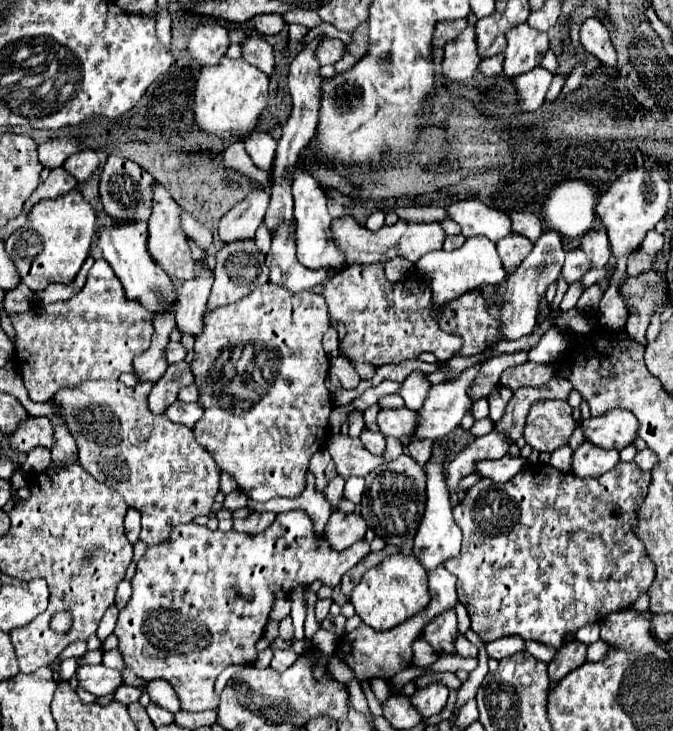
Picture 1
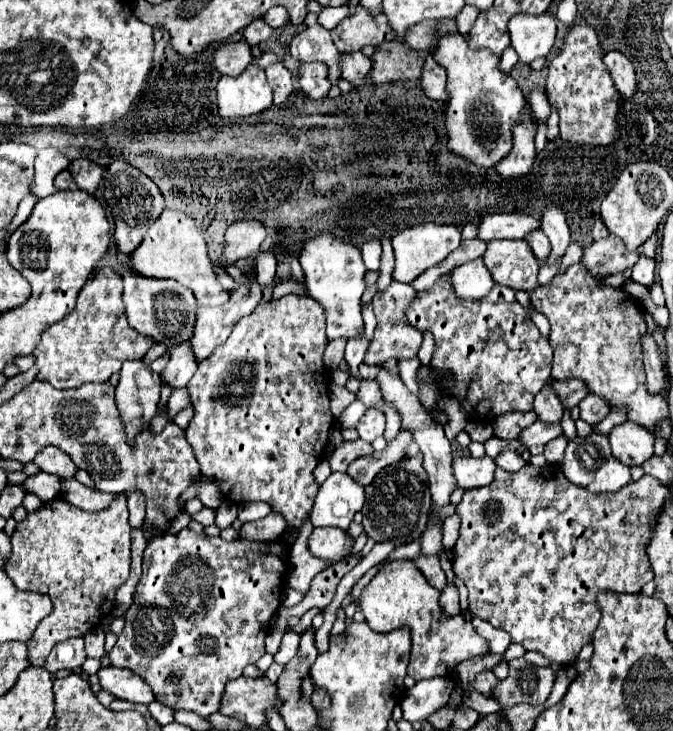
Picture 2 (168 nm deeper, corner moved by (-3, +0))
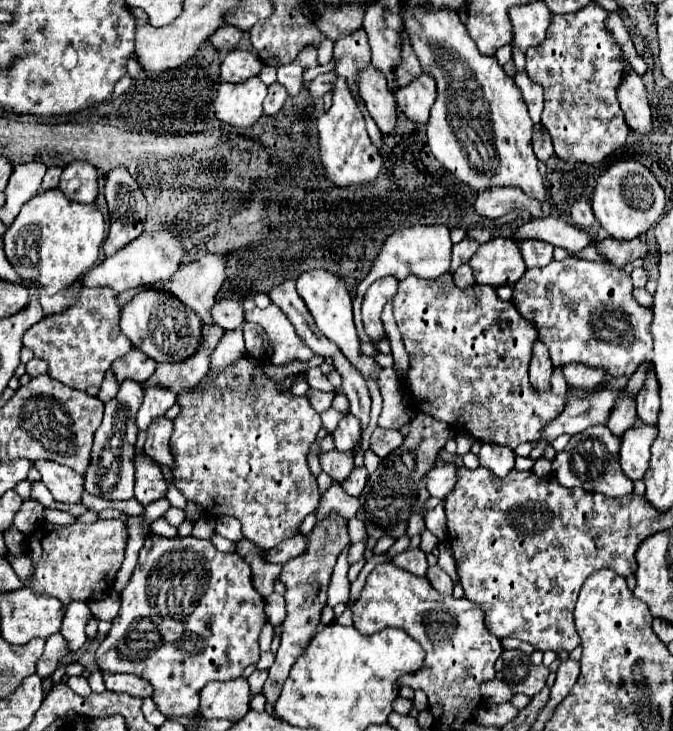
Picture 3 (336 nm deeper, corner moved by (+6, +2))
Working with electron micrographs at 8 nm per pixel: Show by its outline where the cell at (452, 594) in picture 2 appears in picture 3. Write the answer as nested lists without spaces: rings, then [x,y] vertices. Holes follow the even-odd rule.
[[[430,566],[426,578],[440,594],[452,594],[452,578],[440,566]]]

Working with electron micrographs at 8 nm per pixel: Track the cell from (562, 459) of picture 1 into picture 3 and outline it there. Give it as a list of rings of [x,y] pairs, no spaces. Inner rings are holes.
[[[560,366],[554,368],[554,374],[552,374],[552,378],[550,378],[550,386],[552,386],[552,392],[554,392],[554,394],[566,394],[568,384],[566,384],[566,380],[564,380],[564,376],[562,376],[562,368],[560,368]]]

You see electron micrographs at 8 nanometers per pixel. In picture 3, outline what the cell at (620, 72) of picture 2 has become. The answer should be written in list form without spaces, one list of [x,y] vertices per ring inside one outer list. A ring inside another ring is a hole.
[[[636,72],[626,74],[618,88],[618,100],[624,112],[624,120],[636,134],[652,132],[652,112],[648,106],[648,94],[642,78]]]

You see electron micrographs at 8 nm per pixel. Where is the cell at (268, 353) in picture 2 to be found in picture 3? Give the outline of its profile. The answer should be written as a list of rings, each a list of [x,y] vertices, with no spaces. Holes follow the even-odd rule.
[[[244,356],[228,366],[210,390],[188,390],[178,396],[182,412],[174,420],[174,432],[170,438],[170,450],[174,456],[174,466],[170,470],[174,486],[188,502],[200,504],[204,514],[212,518],[238,518],[242,522],[244,538],[264,550],[270,550],[296,536],[304,518],[314,512],[320,502],[316,478],[312,476],[306,458],[322,422],[304,396],[278,392],[278,382],[266,378],[262,368],[264,362]]]

